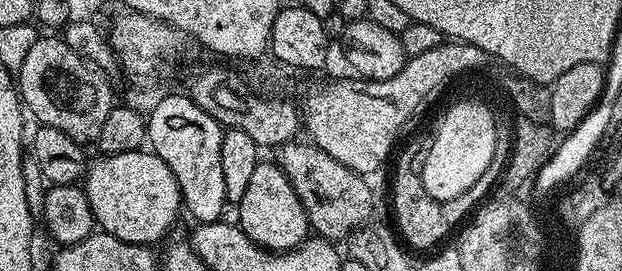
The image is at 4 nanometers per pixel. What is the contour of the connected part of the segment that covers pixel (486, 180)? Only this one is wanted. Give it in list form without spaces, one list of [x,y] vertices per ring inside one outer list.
[[[504,128],[497,129],[494,140],[494,156],[490,160],[490,168],[486,168],[486,172],[482,172],[482,177],[470,189],[462,192],[462,196],[454,196],[454,200],[442,200],[441,202],[434,200],[434,196],[430,196],[422,184],[420,150],[416,150],[416,146],[410,145],[409,141],[403,143],[401,150],[400,155],[398,155],[399,153],[395,155],[395,158],[397,157],[396,171],[392,174],[392,214],[396,217],[397,227],[395,226],[395,229],[398,231],[399,237],[413,251],[415,251],[414,249],[431,251],[433,248],[439,247],[441,245],[439,242],[452,229],[455,231],[492,193],[508,163],[510,134],[508,130],[504,131]]]

